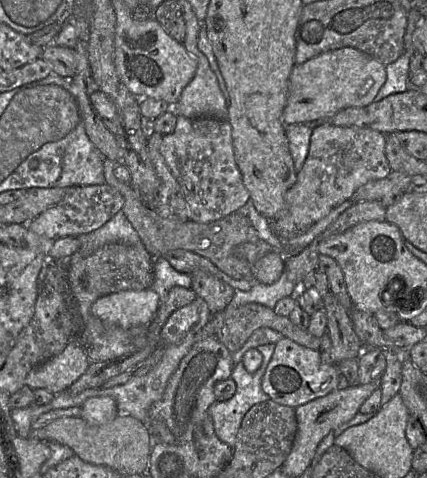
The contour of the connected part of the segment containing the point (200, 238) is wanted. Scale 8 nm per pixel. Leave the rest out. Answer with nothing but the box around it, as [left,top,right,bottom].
[105,158,259,280]

